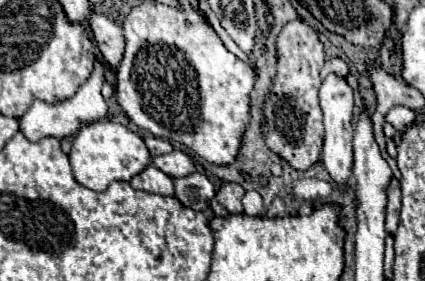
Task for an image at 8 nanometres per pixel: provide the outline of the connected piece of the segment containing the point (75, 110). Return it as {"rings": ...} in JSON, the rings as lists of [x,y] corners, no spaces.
{"rings":[[[102,60],[96,62],[94,66],[94,72],[90,74],[90,78],[86,80],[86,84],[80,86],[80,90],[76,92],[76,96],[52,106],[52,104],[46,104],[46,102],[40,102],[40,100],[34,100],[32,106],[26,110],[24,116],[18,118],[18,124],[20,124],[20,132],[30,140],[30,142],[38,142],[40,138],[46,138],[46,136],[54,136],[54,138],[66,138],[66,136],[74,136],[82,124],[88,124],[88,122],[96,122],[100,118],[106,116],[106,102],[100,94],[100,88],[102,88],[102,82],[104,82],[104,64]]]}

